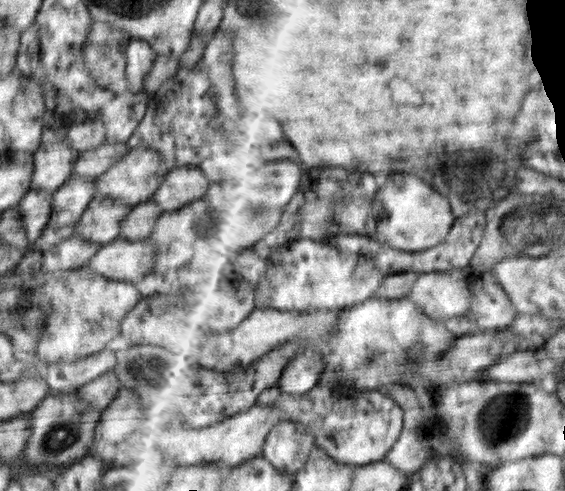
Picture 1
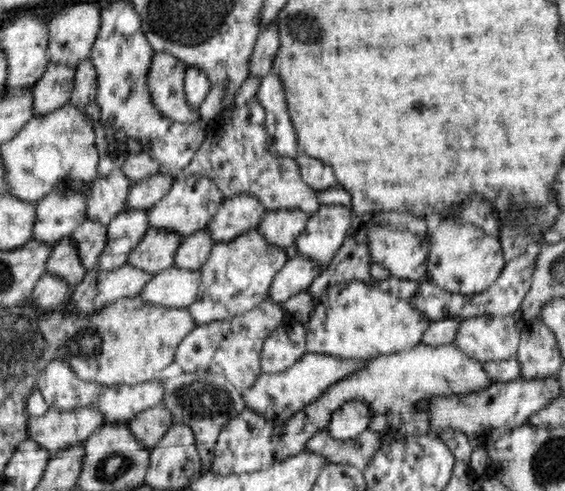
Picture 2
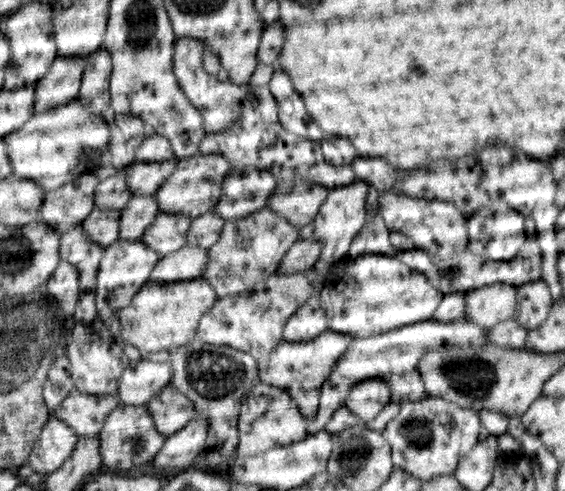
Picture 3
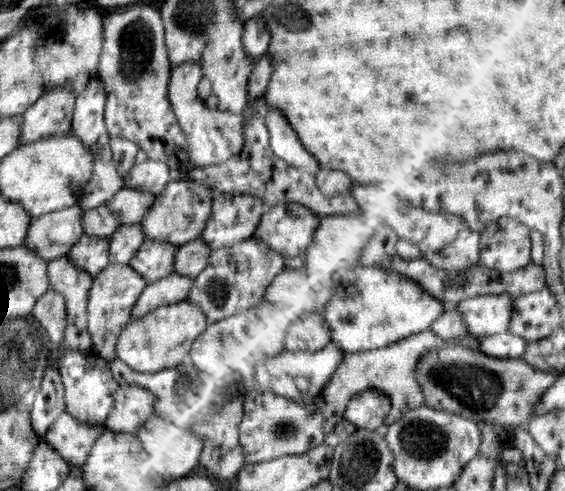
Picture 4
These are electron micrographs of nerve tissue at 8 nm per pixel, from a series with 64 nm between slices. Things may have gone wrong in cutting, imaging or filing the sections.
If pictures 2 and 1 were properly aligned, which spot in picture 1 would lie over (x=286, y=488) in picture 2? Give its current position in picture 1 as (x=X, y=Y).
(x=235, y=445)

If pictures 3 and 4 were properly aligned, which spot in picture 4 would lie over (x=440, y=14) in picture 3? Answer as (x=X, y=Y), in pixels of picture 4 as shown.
(x=436, y=42)

